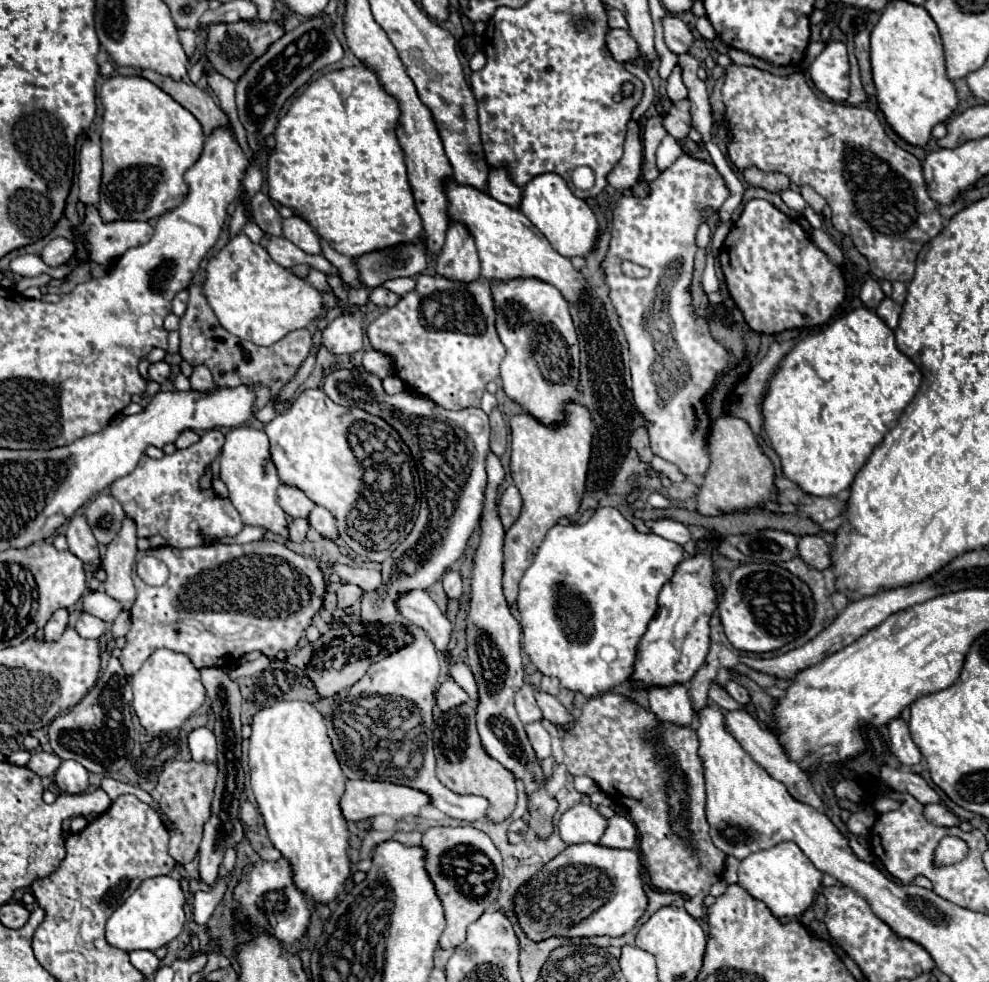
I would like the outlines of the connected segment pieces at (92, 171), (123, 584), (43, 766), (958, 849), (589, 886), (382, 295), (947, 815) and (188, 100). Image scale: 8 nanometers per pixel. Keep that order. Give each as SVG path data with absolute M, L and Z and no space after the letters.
M89 135L79 153L79 199L87 205L99 203L99 185L103 173L101 161L101 139L97 135Z
M125 517L123 527L117 533L117 537L107 545L107 553L101 561L107 581L105 591L123 603L123 609L129 611L129 607L135 601L135 587L131 579L133 561L137 555L137 531L135 521Z
M33 751L31 759L27 763L27 769L31 769L33 773L37 773L39 777L51 777L51 775L55 775L55 771L57 771L59 765L61 765L61 759L55 753Z
M943 837L943 841L935 851L933 863L937 867L947 867L953 865L955 861L965 859L965 855L967 855L967 845L959 837Z
M599 843L569 845L549 861L533 881L521 885L515 895L515 911L521 929L533 941L551 935L561 937L619 937L633 929L647 909L645 873L639 853L633 849L611 849Z
M377 287L377 289L371 291L369 301L375 303L375 305L379 305L379 307L391 307L391 305L395 305L395 301L399 301L399 295L395 295L395 293L387 291L387 289Z
M927 805L925 807L925 817L939 827L957 827L959 817L953 815L945 805Z
M141 69L139 75L149 79L151 83L155 83L159 89L163 89L167 95L171 95L179 105L183 105L187 111L191 111L195 115L195 119L203 125L205 135L209 135L217 125L227 123L225 113L221 111L221 107L215 105L211 95L201 91L199 87L195 87L193 83L189 83L189 85L183 81L177 83L171 77L163 77L151 69Z

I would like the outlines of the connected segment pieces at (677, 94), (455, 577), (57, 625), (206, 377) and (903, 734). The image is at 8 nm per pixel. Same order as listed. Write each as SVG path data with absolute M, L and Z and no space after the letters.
M675 67L673 73L671 73L671 77L667 79L667 95L669 95L669 99L671 99L673 103L677 103L677 101L681 101L681 99L687 97L687 87L685 87L683 81L681 81L679 67Z
M449 569L449 571L443 575L443 587L445 587L445 593L447 593L449 599L451 599L451 597L459 599L461 593L463 593L463 581L461 581L459 571Z
M65 607L57 609L57 611L51 615L51 619L47 621L47 625L45 625L45 629L43 629L43 637L45 637L47 641L59 639L61 633L65 631L65 627L67 627L67 621L69 621L69 611L67 611Z
M195 365L193 367L193 373L191 373L191 387L193 389L215 389L215 383L213 383L213 377L211 377L211 371L209 367L205 365Z
M895 717L889 721L889 749L891 753L901 761L905 763L907 767L915 765L915 763L921 763L921 753L917 749L917 745L913 743L911 735L909 735L909 727L907 723L901 719L901 717Z

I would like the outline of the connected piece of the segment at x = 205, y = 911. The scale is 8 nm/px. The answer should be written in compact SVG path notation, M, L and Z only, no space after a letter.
M231 873L225 875L225 877L219 877L217 883L215 883L215 887L213 887L213 891L209 891L209 893L203 893L203 891L197 891L195 893L195 911L193 911L193 915L195 915L195 921L197 923L203 925L203 923L209 921L209 917L213 915L217 903L223 897L227 885L231 883L231 877L233 877Z

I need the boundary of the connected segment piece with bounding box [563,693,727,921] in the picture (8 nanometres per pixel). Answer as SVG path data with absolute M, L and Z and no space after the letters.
M603 693L587 699L571 731L563 735L563 763L571 775L591 777L601 791L621 801L639 829L639 845L643 861L647 865L651 883L661 891L675 891L687 895L687 911L697 919L705 919L703 899L709 895L713 883L723 875L725 853L717 849L709 837L709 825L705 819L705 785L703 767L697 755L699 741L693 729L671 729L671 725L659 725L651 711L623 699L617 693Z

